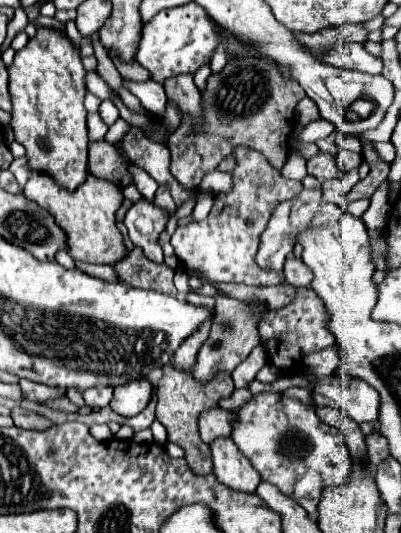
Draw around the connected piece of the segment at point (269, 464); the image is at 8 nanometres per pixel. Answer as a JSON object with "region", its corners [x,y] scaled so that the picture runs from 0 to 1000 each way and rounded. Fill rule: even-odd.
{"region":[[[653,737],[633,741],[633,749],[599,771],[589,771],[589,779],[599,782],[599,797],[589,797],[589,805],[579,809],[579,827],[618,857],[628,876],[648,887],[653,902],[688,910],[713,932],[733,936],[773,966],[788,966],[808,917],[833,910],[868,910],[878,902],[878,861],[858,820],[838,805],[808,797],[788,782],[783,764],[763,764],[738,749],[708,745],[703,737]]]}

